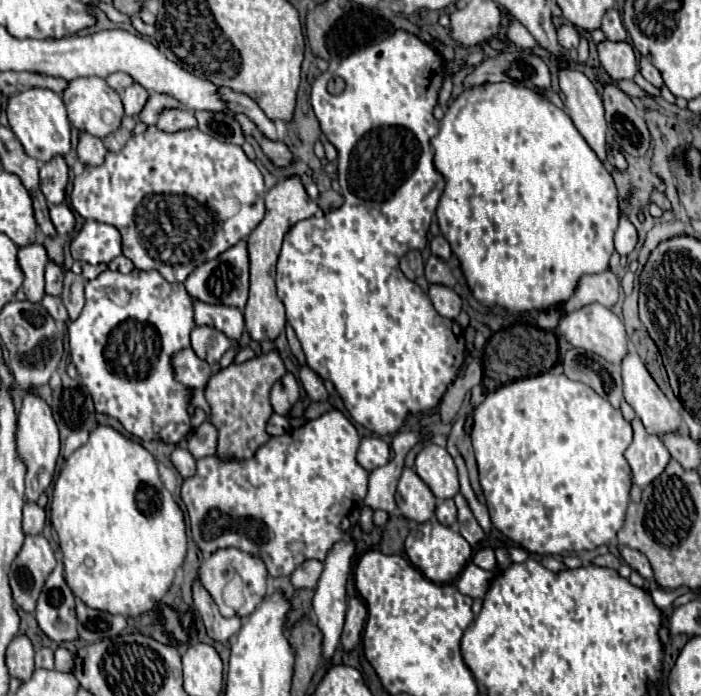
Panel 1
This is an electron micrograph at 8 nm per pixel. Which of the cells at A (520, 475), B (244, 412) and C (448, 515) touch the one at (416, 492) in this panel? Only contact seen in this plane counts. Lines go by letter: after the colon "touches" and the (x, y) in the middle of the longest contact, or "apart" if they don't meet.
A: apart
B: apart
C: touches (435, 508)

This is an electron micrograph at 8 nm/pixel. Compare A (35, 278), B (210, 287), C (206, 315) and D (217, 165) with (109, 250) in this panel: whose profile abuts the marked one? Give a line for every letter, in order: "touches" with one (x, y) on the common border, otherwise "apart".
A: apart
B: apart
C: apart
D: touches (110, 225)

